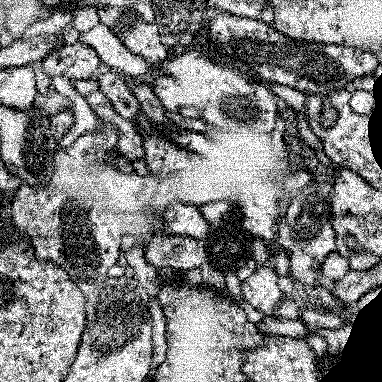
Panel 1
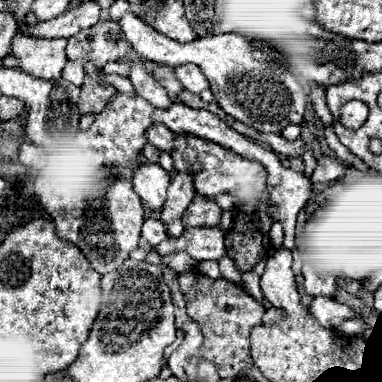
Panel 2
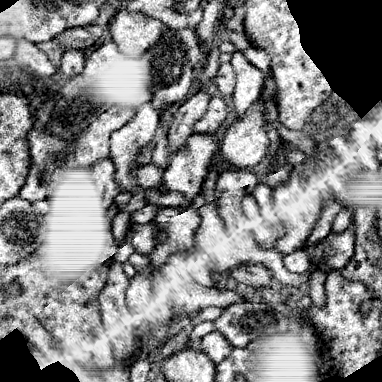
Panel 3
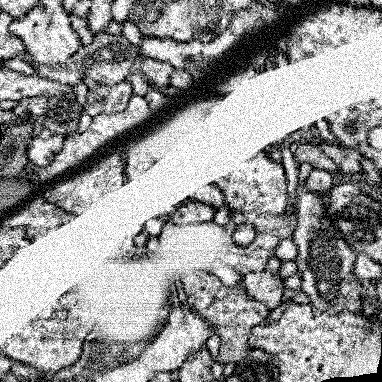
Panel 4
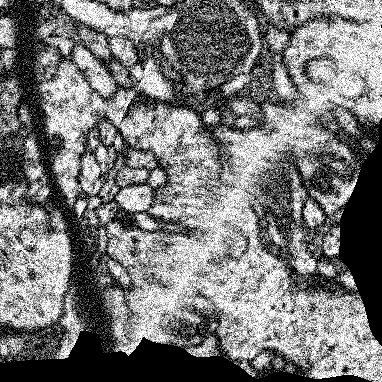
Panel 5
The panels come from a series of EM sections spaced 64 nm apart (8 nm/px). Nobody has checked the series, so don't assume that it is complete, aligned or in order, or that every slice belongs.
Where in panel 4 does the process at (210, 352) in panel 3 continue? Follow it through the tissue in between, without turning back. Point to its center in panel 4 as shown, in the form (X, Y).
(365, 267)

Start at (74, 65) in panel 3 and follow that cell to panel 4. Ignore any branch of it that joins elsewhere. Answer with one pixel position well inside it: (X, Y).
(45, 146)

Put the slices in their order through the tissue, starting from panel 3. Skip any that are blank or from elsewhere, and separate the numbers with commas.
3, 1, 2, 5, 4

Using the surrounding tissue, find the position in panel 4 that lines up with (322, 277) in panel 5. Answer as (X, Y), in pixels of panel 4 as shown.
(379, 326)

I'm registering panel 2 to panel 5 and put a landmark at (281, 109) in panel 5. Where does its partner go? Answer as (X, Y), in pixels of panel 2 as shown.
(327, 156)

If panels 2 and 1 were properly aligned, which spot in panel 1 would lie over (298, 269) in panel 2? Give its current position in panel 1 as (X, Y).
(281, 276)

